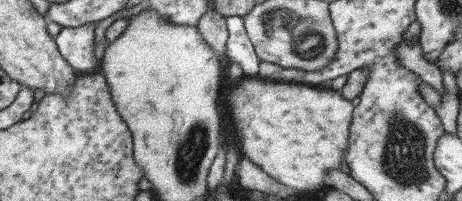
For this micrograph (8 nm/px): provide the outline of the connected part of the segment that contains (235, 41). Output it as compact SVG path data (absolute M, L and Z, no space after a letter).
M225 17L225 26L227 28L227 39L225 42L226 60L238 64L244 77L257 78L258 66L261 61L249 41L242 17Z

